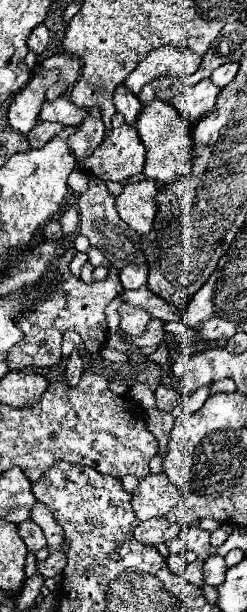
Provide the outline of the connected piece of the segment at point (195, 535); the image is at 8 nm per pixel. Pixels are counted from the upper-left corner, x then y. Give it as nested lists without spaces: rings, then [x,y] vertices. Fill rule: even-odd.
[[[191,527],[191,529],[185,531],[187,549],[195,551],[201,561],[205,561],[213,553],[213,549],[209,549],[209,535],[211,533],[205,531],[205,529],[201,529],[201,527]]]

